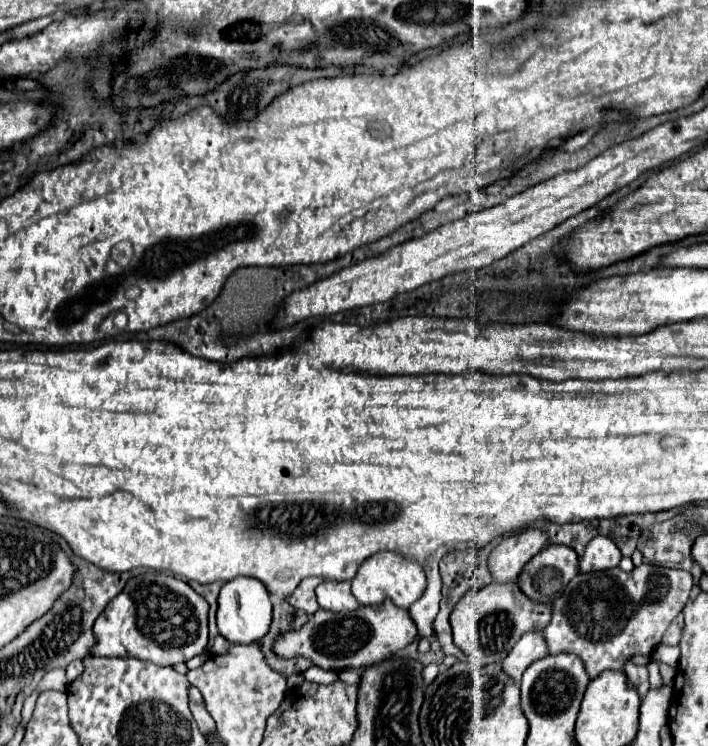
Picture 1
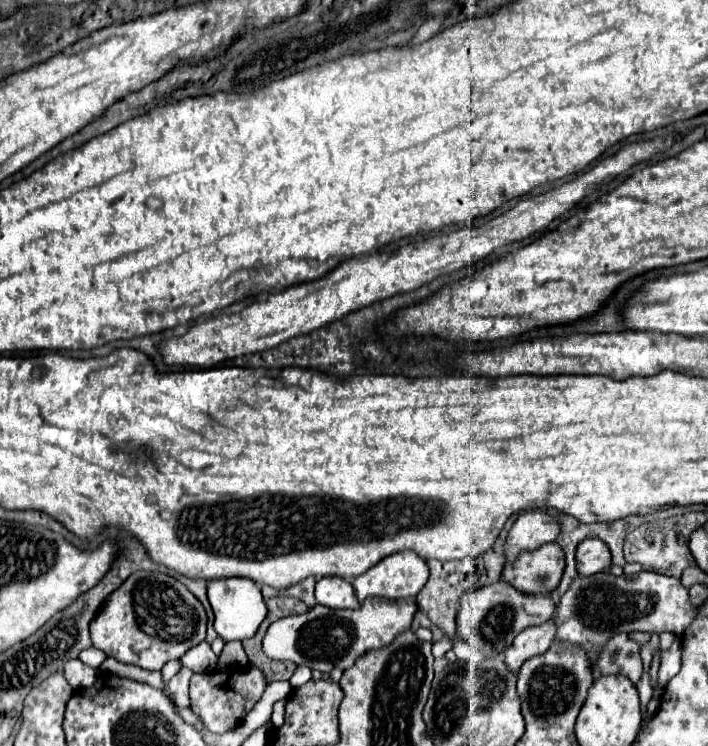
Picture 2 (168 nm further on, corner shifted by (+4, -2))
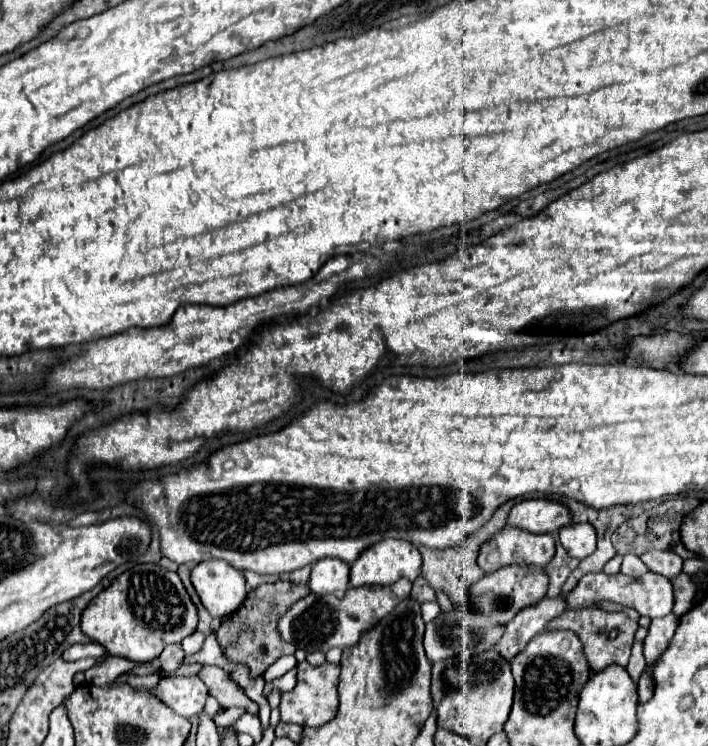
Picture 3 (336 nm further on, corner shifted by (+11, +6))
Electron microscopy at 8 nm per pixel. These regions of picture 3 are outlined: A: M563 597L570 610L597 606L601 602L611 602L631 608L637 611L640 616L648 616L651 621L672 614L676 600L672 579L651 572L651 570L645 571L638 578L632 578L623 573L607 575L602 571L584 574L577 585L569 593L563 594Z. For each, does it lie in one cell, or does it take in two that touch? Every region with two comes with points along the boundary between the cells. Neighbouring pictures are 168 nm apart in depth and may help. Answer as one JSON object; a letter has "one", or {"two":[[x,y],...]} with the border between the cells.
{"A":"one"}

